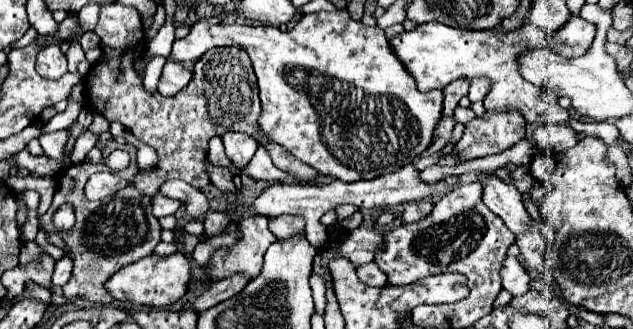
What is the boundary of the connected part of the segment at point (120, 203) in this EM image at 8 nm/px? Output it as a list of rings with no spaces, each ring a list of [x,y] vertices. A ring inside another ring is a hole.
[[[84,160],[80,164],[68,162],[66,166],[62,166],[58,170],[58,174],[54,176],[56,192],[54,192],[52,204],[50,204],[48,212],[38,218],[40,226],[46,232],[56,232],[56,228],[52,226],[52,214],[56,212],[56,208],[62,202],[70,202],[76,208],[74,228],[68,232],[58,232],[66,244],[64,254],[74,262],[72,276],[70,276],[68,284],[62,288],[66,298],[84,296],[84,298],[104,298],[104,302],[114,302],[114,298],[110,296],[110,292],[104,286],[106,280],[112,274],[116,274],[122,266],[150,256],[154,252],[156,244],[160,242],[162,226],[160,226],[158,218],[152,214],[150,196],[138,192],[134,186],[126,186],[126,190],[120,190],[120,194],[112,196],[110,198],[112,202],[108,202],[108,204],[92,204],[84,198],[86,180],[94,172],[102,172],[102,170],[108,170],[108,166],[104,162],[92,164],[88,160]]]

